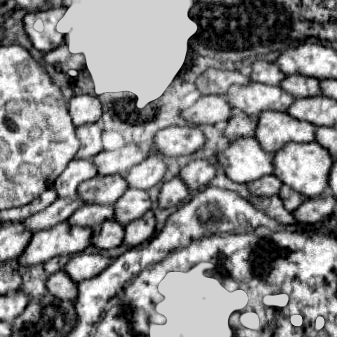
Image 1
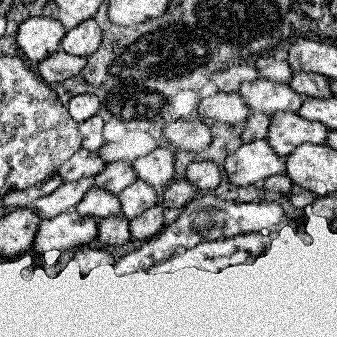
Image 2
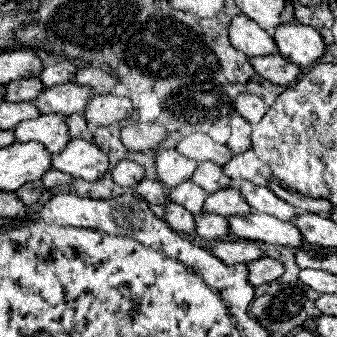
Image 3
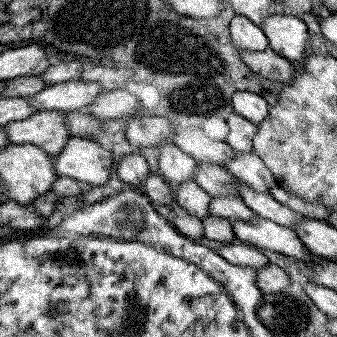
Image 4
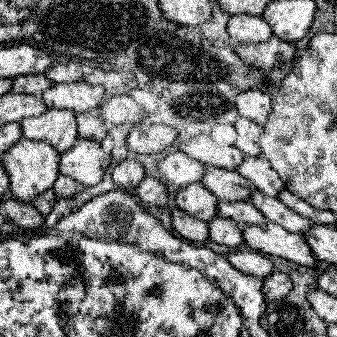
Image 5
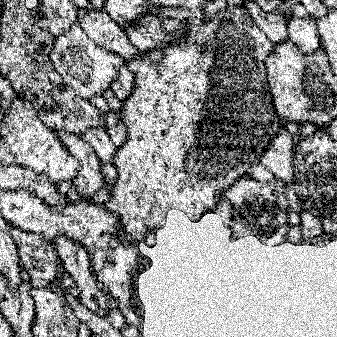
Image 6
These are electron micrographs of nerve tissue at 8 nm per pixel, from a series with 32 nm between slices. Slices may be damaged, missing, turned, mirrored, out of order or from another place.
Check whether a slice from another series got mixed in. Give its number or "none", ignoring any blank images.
6

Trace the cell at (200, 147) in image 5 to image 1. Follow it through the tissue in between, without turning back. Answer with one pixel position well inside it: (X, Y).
(116, 163)

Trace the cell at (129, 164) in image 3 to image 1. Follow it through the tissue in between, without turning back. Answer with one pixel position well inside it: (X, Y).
(197, 174)

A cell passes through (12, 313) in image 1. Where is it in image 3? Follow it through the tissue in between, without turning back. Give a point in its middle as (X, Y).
(324, 283)

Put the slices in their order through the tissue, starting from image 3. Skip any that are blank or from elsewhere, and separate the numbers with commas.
3, 2, 4, 5, 1

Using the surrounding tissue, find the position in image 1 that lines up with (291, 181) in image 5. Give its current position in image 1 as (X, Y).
(48, 177)

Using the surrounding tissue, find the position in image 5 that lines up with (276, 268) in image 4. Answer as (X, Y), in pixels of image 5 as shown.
(279, 273)

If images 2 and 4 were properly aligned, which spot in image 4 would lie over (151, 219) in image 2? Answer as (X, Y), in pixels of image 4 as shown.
(181, 216)

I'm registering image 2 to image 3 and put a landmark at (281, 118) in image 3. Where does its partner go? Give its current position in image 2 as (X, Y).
(51, 117)

